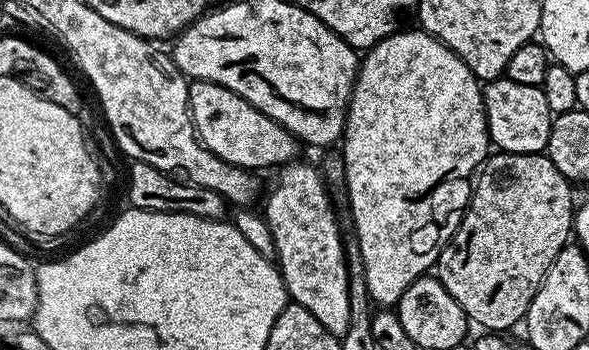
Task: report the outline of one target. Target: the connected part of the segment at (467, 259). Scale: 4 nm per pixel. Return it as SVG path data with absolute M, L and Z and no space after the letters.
M493 153L486 158L476 176L477 188L472 188L469 205L465 208L461 224L441 251L435 264L436 278L459 301L465 314L489 333L505 333L508 327L522 322L539 289L545 280L547 269L559 257L559 253L570 242L573 235L573 191L570 180L555 169L548 154L506 155Z

